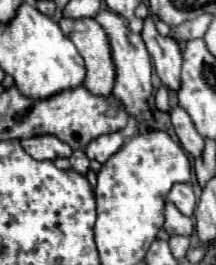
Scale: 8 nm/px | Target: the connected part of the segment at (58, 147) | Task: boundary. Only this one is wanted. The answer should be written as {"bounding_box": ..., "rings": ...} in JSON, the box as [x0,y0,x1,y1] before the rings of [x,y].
{"bounding_box":[21,134,73,160],"rings":[[[49,134],[25,138],[25,140],[21,140],[21,146],[35,160],[55,160],[59,156],[69,158],[71,152],[73,152],[65,142],[61,142],[59,138],[49,136]]]}

